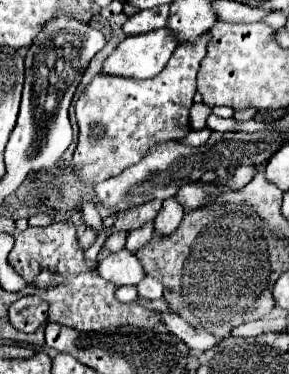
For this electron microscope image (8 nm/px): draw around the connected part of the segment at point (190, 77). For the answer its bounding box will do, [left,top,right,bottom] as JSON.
[71,32,211,190]

